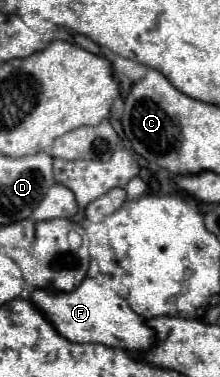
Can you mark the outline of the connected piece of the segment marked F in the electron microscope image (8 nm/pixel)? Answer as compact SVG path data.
M85 278L75 292L35 292L31 302L55 324L61 336L71 342L97 342L113 348L121 348L135 354L145 354L155 342L155 330L147 326L145 318L135 314L127 300L117 292L97 284L93 278Z

